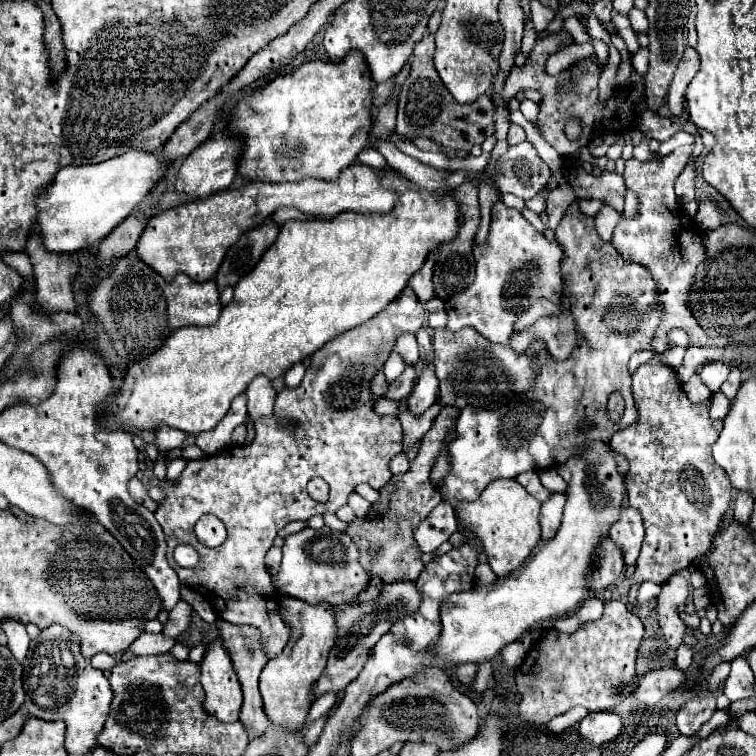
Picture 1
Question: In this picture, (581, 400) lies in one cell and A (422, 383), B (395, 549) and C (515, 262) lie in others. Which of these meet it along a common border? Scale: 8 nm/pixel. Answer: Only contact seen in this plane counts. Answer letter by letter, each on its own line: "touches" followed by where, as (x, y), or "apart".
A: apart
B: touches (457, 417)
C: touches (559, 267)

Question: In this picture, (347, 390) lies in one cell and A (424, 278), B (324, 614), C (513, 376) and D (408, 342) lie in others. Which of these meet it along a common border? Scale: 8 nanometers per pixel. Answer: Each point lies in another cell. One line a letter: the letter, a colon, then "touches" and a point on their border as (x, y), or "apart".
A: touches (415, 293)
B: touches (285, 624)
C: touches (401, 445)
D: touches (398, 336)

